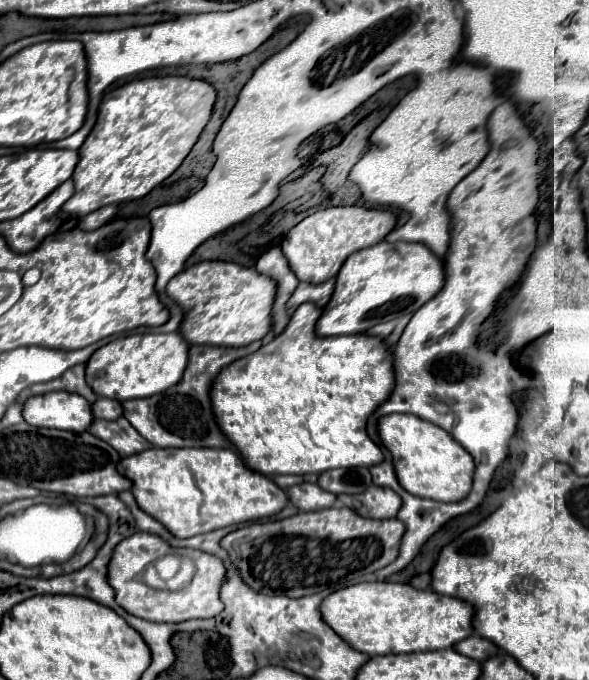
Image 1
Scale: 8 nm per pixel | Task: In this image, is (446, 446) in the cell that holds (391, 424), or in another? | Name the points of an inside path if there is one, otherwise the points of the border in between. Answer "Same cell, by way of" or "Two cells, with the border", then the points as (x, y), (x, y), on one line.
Same cell, by way of (388, 429), (406, 440), (424, 448), (441, 457), (449, 452)

